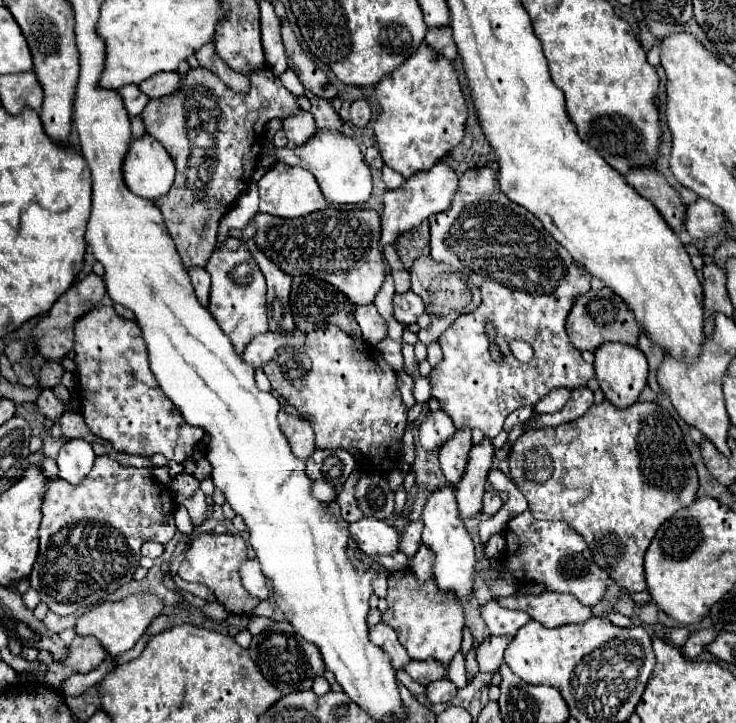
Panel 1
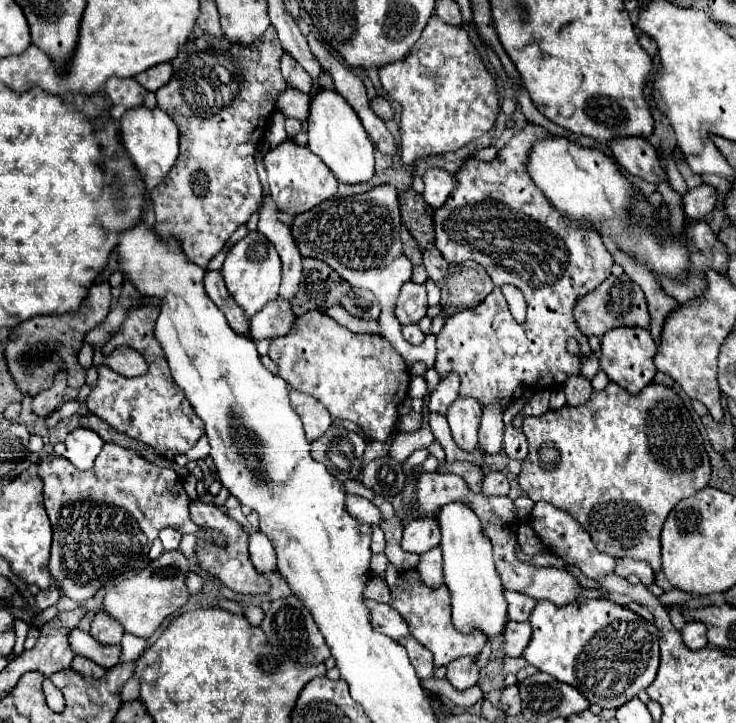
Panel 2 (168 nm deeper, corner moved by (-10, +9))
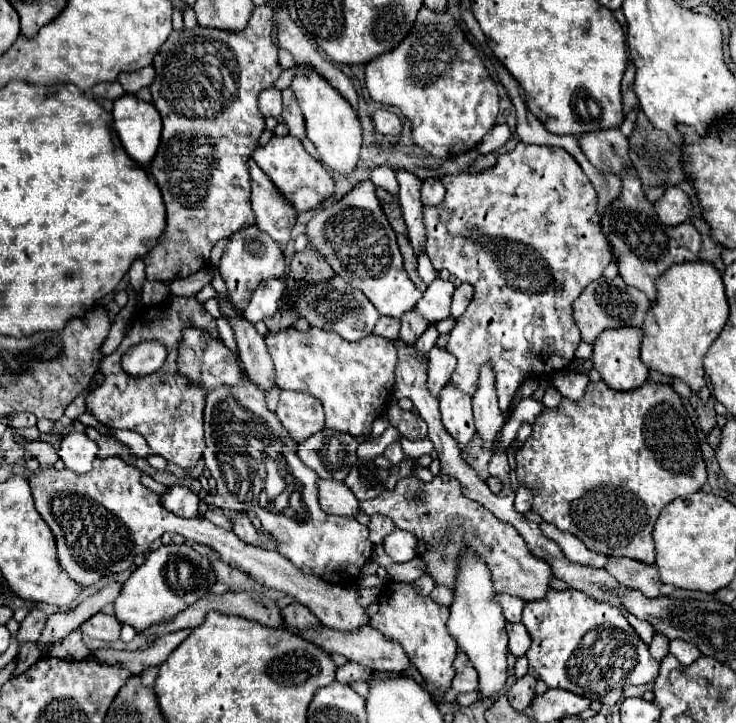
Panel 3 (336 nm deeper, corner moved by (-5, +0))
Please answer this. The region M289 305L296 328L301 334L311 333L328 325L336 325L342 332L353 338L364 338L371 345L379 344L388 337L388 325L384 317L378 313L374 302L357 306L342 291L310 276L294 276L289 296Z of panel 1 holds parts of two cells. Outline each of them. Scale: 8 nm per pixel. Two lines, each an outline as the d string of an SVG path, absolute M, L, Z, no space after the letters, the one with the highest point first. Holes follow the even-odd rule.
M294 276L289 296L289 305L296 328L301 334L311 333L328 325L336 325L342 332L353 338L362 338L362 332L355 318L357 305L352 303L342 291L310 276Z
M374 302L356 307L355 318L362 332L364 341L371 345L379 344L388 337L388 325L378 313Z

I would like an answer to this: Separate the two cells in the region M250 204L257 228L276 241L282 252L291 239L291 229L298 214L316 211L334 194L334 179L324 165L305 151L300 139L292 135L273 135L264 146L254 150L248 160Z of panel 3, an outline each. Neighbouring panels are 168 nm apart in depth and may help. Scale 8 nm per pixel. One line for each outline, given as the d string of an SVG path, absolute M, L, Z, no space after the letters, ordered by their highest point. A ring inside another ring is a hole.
M273 135L266 145L256 148L251 157L261 171L270 177L273 186L281 193L285 201L293 206L293 210L297 214L318 210L322 203L334 194L332 175L327 172L321 162L305 151L300 139L296 139L292 135Z
M248 160L250 174L250 204L256 218L257 228L276 241L282 252L287 249L291 239L291 229L295 225L297 212L289 205L281 193L273 186L270 177L267 177L255 160Z

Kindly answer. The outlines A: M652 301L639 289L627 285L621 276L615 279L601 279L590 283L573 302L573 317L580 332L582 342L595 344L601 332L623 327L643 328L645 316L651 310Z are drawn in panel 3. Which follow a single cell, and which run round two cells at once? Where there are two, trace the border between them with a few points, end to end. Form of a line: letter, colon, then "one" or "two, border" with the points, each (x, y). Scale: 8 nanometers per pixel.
A: one

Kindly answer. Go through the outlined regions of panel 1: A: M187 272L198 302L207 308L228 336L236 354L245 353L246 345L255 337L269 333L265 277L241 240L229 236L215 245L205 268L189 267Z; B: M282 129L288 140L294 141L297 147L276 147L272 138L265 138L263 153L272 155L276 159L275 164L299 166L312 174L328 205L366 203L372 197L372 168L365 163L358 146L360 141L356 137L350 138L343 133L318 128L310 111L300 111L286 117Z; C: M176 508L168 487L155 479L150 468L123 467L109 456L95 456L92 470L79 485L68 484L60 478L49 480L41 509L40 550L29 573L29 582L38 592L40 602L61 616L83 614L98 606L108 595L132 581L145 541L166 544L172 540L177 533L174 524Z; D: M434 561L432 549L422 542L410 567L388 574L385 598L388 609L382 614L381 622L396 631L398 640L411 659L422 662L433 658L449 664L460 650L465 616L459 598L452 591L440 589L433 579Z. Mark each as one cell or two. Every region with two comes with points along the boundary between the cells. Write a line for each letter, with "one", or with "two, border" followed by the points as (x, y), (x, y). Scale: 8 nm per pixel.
A: two, border (205, 267), (210, 278), (207, 308)
B: two, border (318, 128), (311, 139), (297, 146)
C: one
D: two, border (410, 567), (420, 581), (428, 577), (432, 578)

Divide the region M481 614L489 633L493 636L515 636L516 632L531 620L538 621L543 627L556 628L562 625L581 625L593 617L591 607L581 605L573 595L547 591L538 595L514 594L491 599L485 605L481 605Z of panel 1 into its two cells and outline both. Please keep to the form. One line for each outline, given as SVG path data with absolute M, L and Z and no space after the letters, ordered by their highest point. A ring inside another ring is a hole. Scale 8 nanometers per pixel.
M544 591L538 595L514 594L496 600L502 607L528 613L531 620L538 621L548 628L581 625L593 617L591 607L581 605L568 593Z
M495 598L481 605L481 614L493 636L515 636L516 632L531 621L528 613L502 607Z

